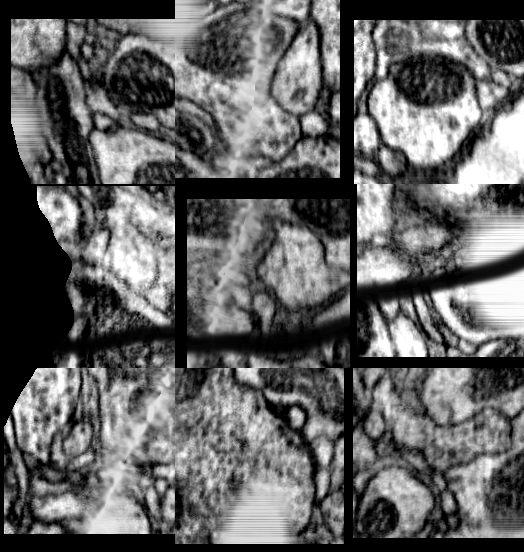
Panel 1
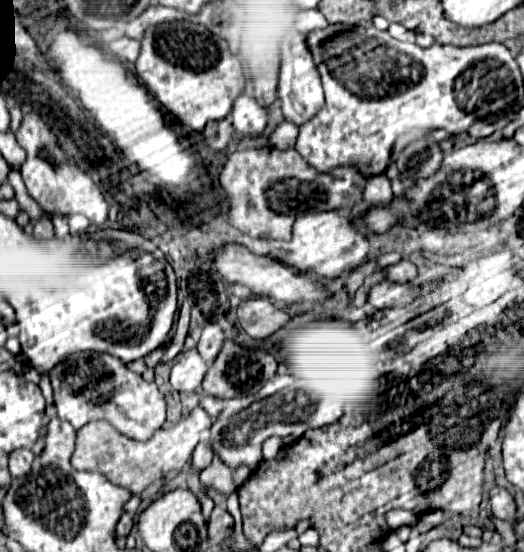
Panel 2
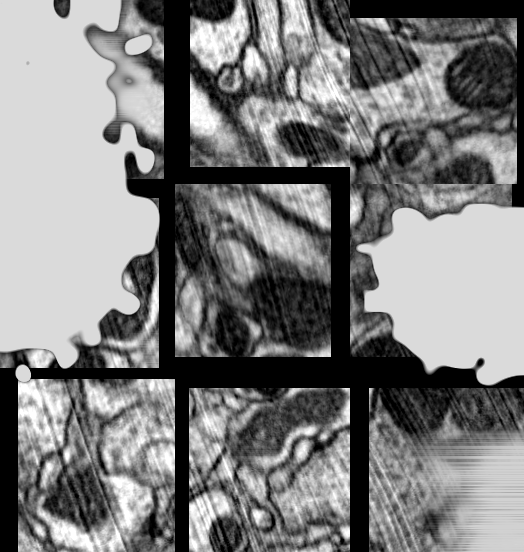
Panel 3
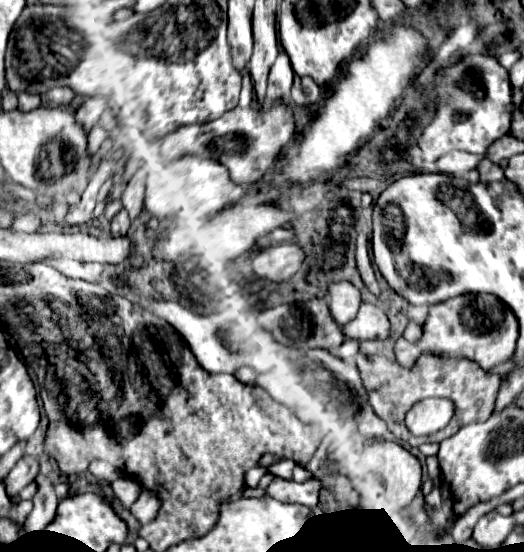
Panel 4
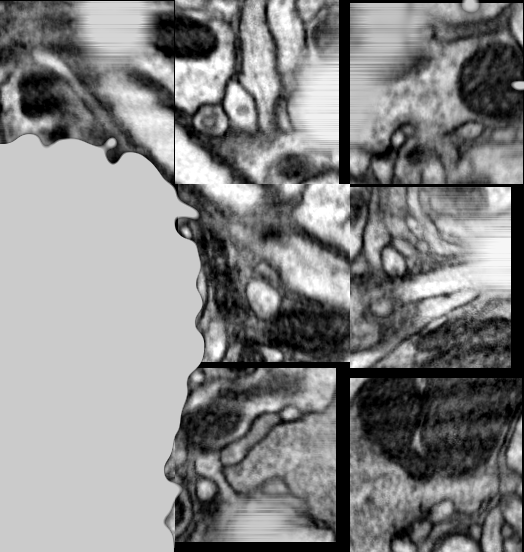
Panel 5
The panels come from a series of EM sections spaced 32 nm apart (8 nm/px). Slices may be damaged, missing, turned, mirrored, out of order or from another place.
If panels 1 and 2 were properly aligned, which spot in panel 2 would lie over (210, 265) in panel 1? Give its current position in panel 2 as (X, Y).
(422, 261)

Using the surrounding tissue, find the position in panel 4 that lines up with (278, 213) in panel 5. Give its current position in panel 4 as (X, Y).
(258, 189)

